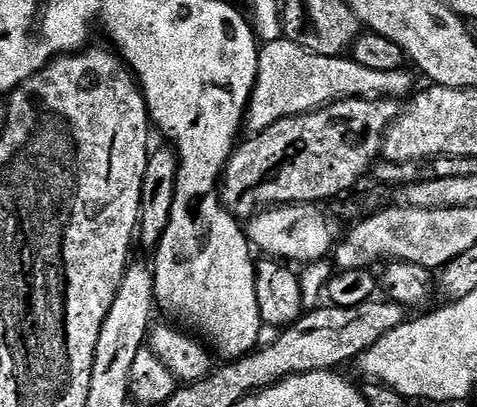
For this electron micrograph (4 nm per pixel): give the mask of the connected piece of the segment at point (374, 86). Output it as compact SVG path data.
M289 39L270 41L259 48L258 77L248 102L246 127L249 132L264 131L283 119L327 107L337 99L376 97L381 93L413 90L411 70L378 73L358 65L350 57L319 55L294 45Z

